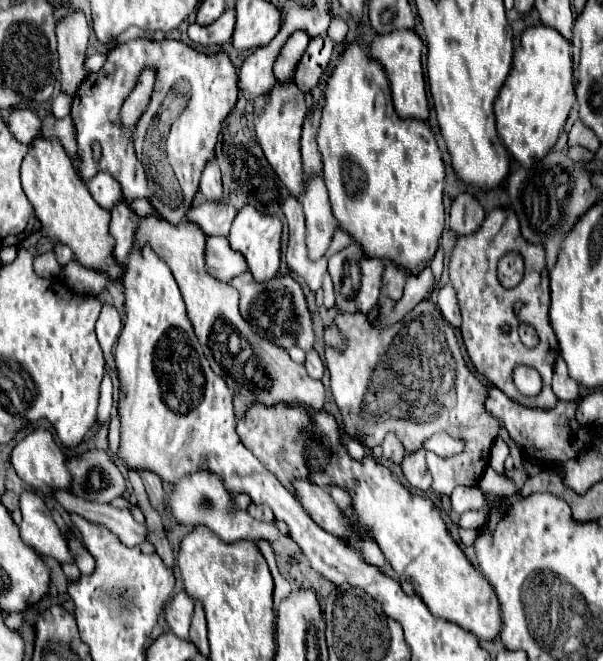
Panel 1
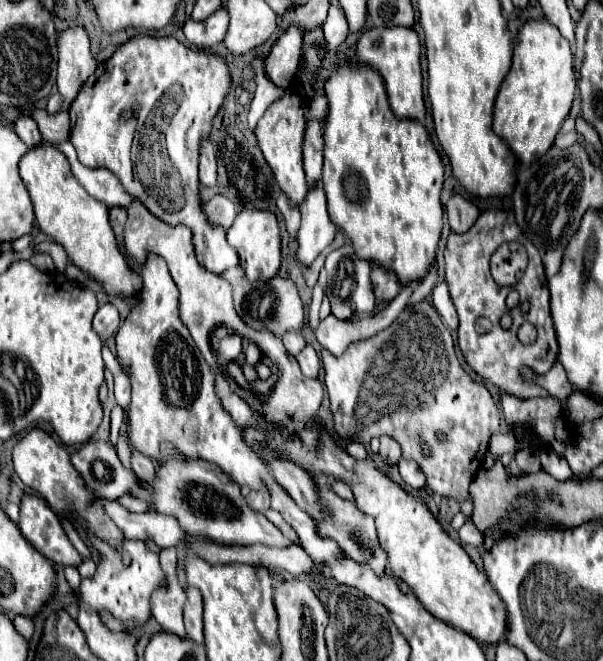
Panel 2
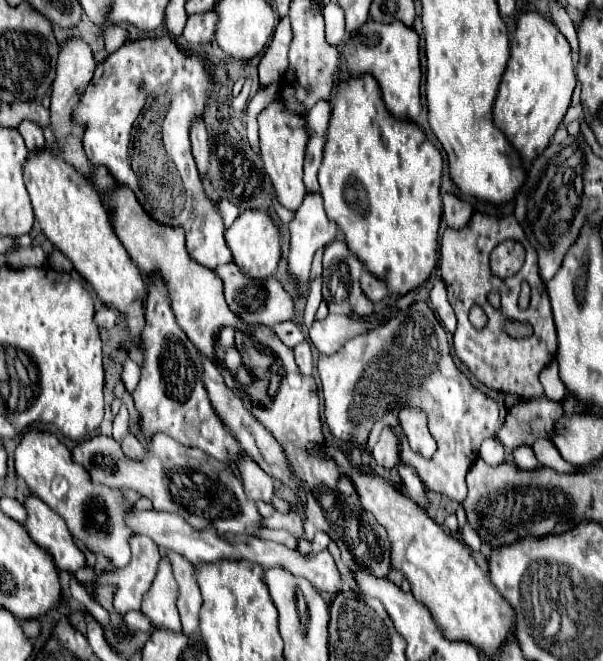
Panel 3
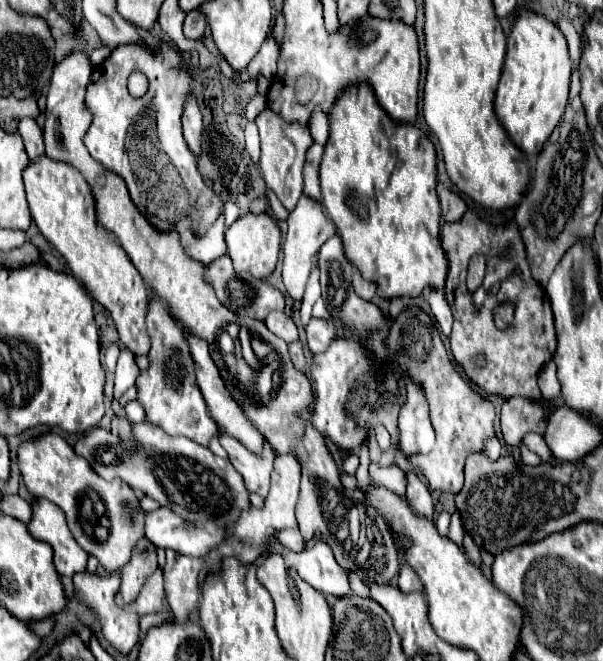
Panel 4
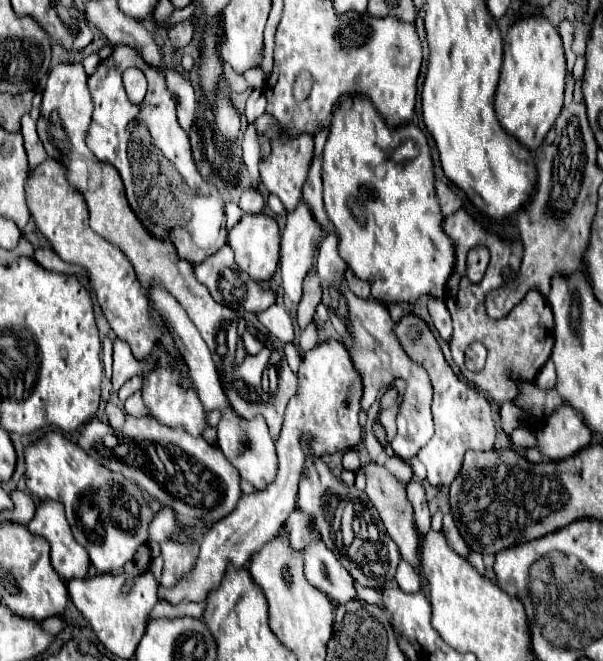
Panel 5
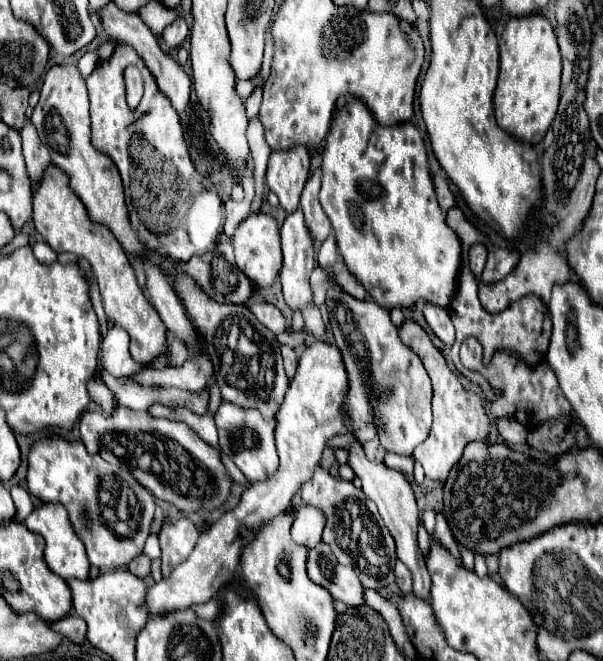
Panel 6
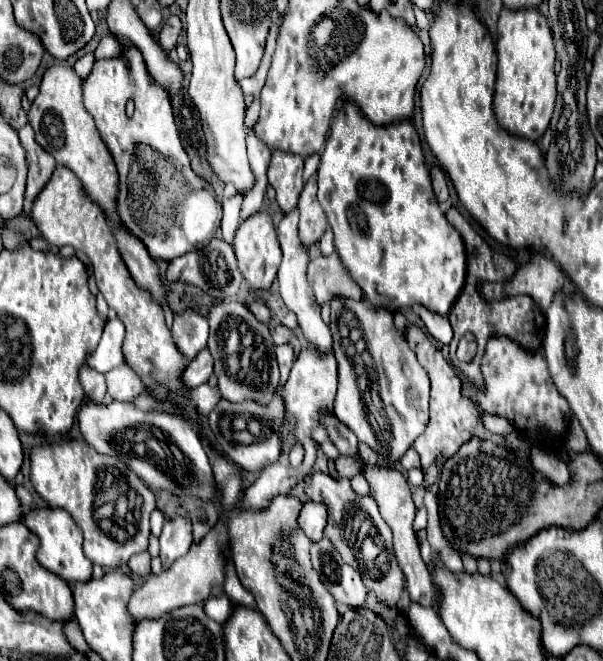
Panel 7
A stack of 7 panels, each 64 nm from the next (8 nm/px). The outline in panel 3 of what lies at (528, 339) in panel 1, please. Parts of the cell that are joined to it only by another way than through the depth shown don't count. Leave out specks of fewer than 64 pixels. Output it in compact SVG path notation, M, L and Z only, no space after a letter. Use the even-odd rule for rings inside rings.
M521 322L506 323L504 329L510 336L515 338L528 337L533 333L530 325Z

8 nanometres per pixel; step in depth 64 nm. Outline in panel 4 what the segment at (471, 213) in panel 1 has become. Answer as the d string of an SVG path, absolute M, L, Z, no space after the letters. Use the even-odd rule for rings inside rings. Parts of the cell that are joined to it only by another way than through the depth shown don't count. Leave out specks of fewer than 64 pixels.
M440 188L440 204L442 204L442 218L446 222L458 220L466 212L464 200L456 192L450 192L448 188Z

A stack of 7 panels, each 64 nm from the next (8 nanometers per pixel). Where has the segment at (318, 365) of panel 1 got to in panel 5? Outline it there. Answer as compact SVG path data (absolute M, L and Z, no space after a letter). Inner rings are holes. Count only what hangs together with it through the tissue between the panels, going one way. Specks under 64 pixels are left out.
M284 344L284 354L286 354L286 360L288 360L288 366L292 368L292 372L298 372L298 366L300 366L300 354L298 354L298 348L294 344Z

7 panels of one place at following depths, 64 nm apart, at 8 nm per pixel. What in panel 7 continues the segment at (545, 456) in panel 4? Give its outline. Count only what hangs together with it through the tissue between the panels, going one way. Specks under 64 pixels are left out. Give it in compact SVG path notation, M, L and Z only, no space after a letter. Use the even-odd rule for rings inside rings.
M482 412L482 416L484 416L482 418L484 428L490 430L492 434L496 434L496 436L504 436L508 432L516 432L516 428L508 420L504 420L500 416L494 416L494 414L488 414L488 412Z

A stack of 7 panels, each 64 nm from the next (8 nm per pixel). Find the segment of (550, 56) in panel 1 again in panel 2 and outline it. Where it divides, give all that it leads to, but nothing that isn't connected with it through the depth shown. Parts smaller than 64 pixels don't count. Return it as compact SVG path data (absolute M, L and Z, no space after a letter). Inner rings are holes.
M526 20L514 44L514 60L494 104L494 132L502 136L522 164L544 156L570 112L576 94L574 54L568 40L548 20Z

